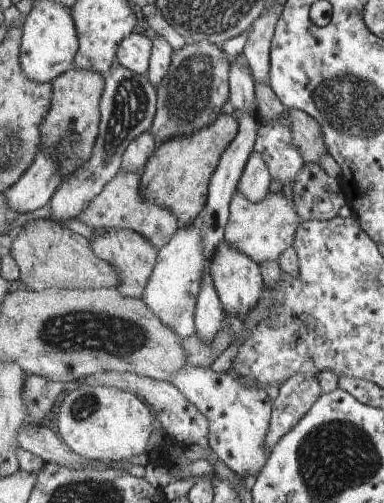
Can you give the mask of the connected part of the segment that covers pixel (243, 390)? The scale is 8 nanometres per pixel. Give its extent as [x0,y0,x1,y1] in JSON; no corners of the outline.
[171,366,274,487]

